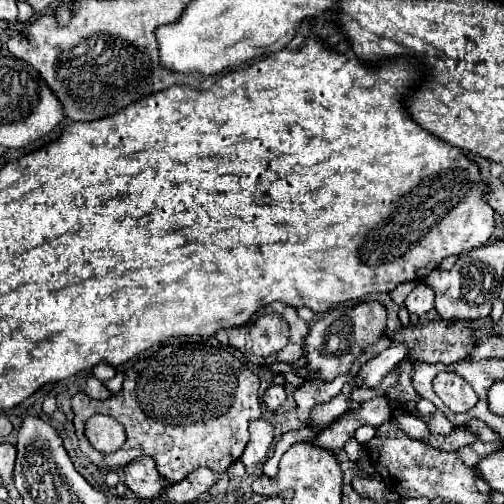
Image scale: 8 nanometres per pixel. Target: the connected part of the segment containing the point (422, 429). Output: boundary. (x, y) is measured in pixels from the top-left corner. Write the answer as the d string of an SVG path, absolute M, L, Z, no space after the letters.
M401 415L395 417L397 425L400 429L409 434L411 438L417 438L417 440L423 440L425 436L429 436L429 428L425 426L425 423L414 415Z

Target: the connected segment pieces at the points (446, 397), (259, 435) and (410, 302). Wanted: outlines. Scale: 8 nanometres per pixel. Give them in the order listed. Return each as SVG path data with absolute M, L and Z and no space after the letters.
M439 372L433 380L433 390L454 413L470 410L478 401L477 394L455 372Z
M257 418L249 424L249 432L251 432L251 438L249 438L249 444L241 456L241 462L249 468L251 464L259 464L267 458L269 450L271 450L271 444L275 440L275 428L271 422L263 420L263 418Z
M419 284L417 288L413 288L413 292L405 298L405 308L409 310L409 314L417 314L423 316L433 308L433 290L425 284Z

